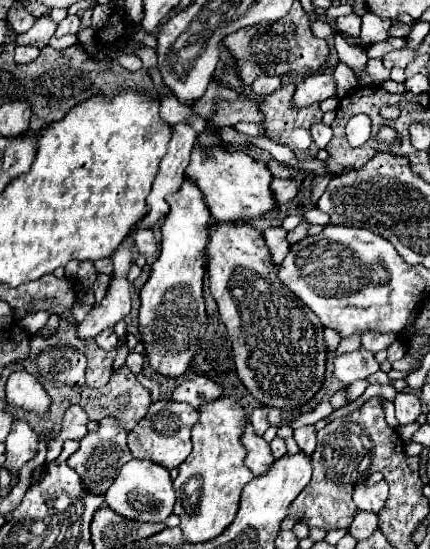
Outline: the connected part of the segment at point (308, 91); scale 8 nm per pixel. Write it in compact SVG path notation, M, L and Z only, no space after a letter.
M315 74L307 76L303 82L297 84L295 92L295 106L311 106L315 102L323 102L327 98L337 96L335 78L329 74Z

